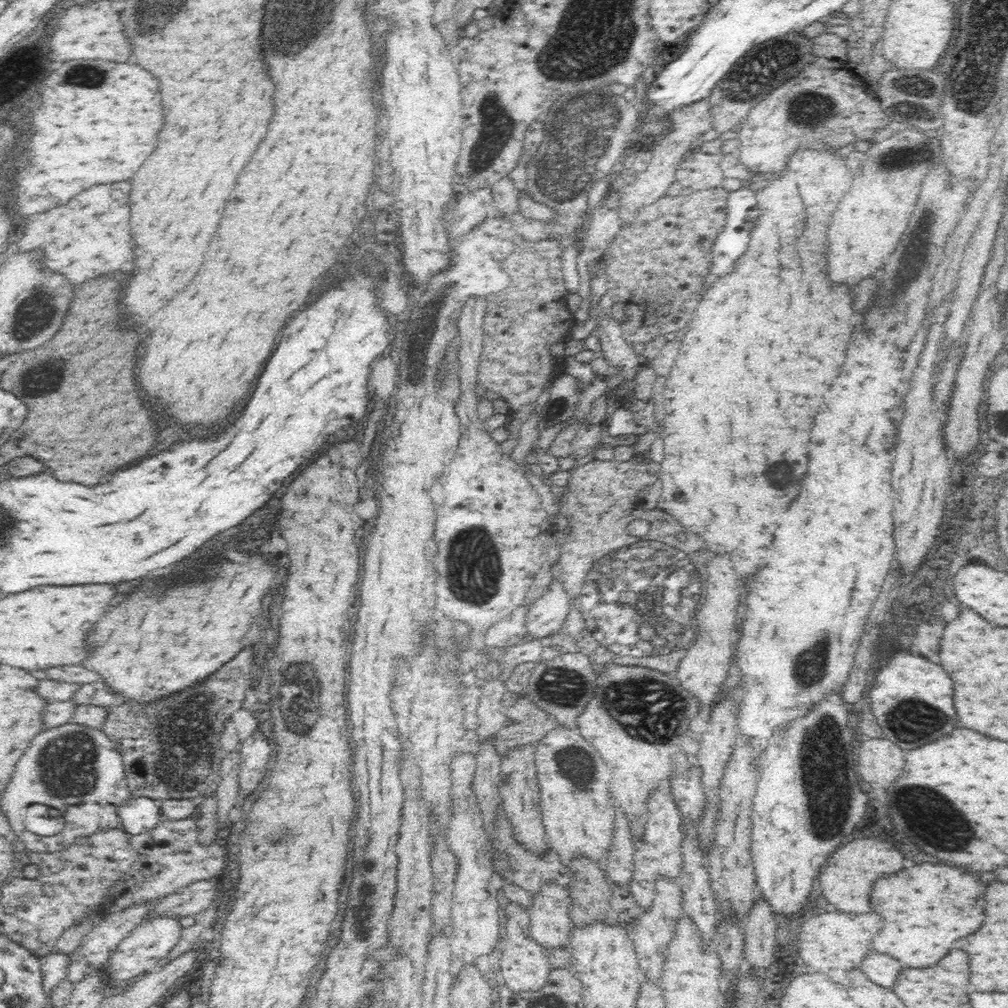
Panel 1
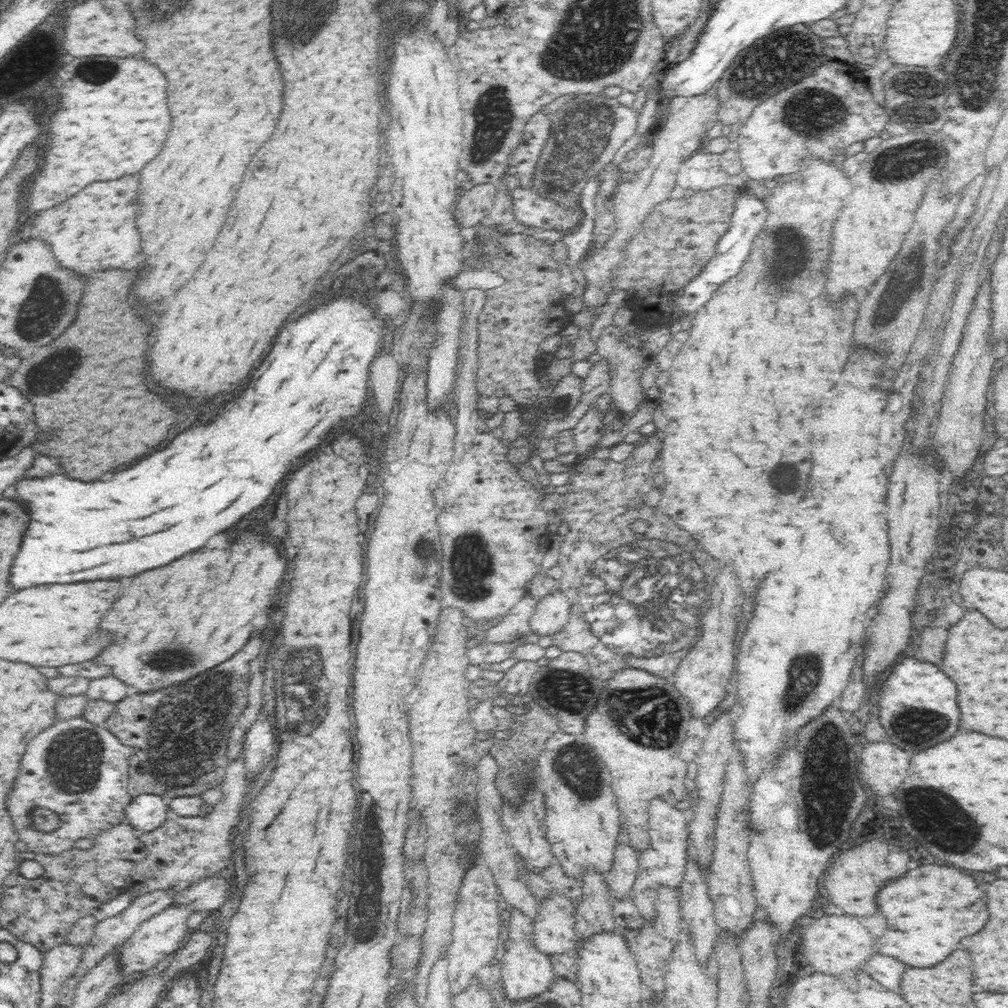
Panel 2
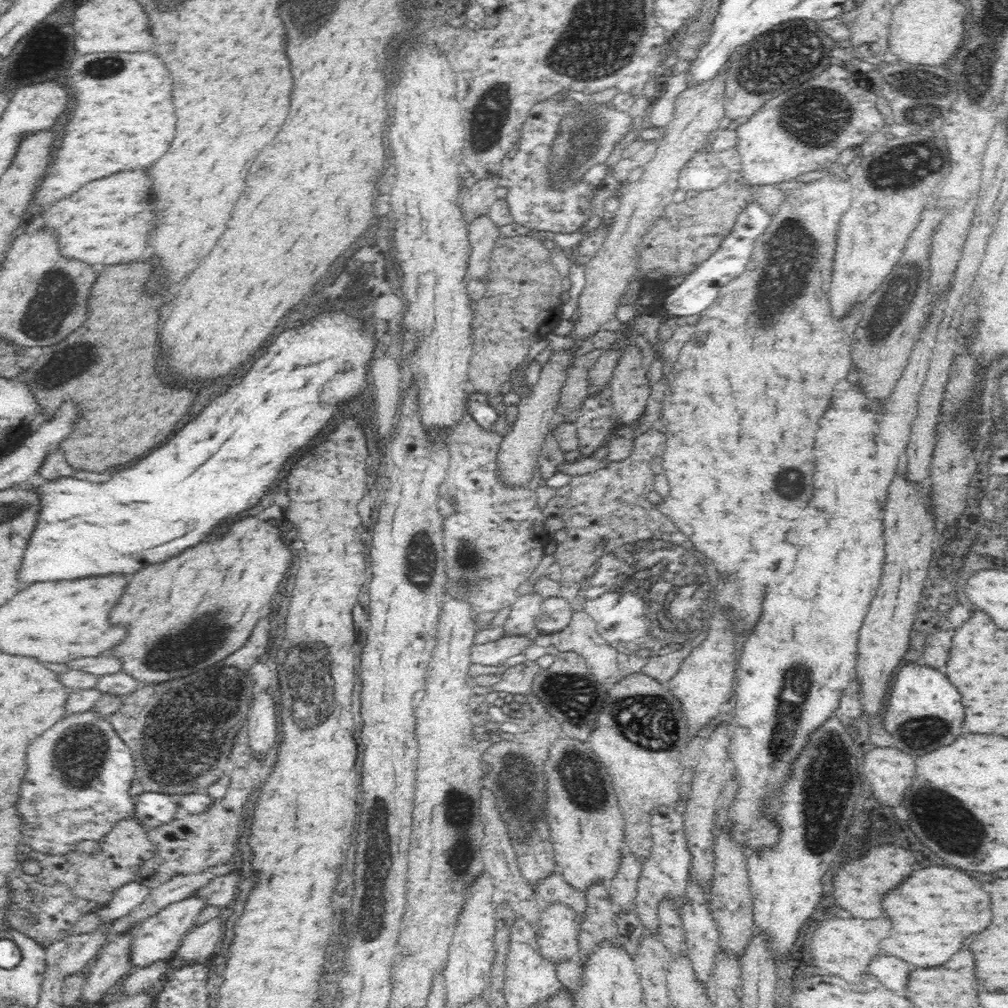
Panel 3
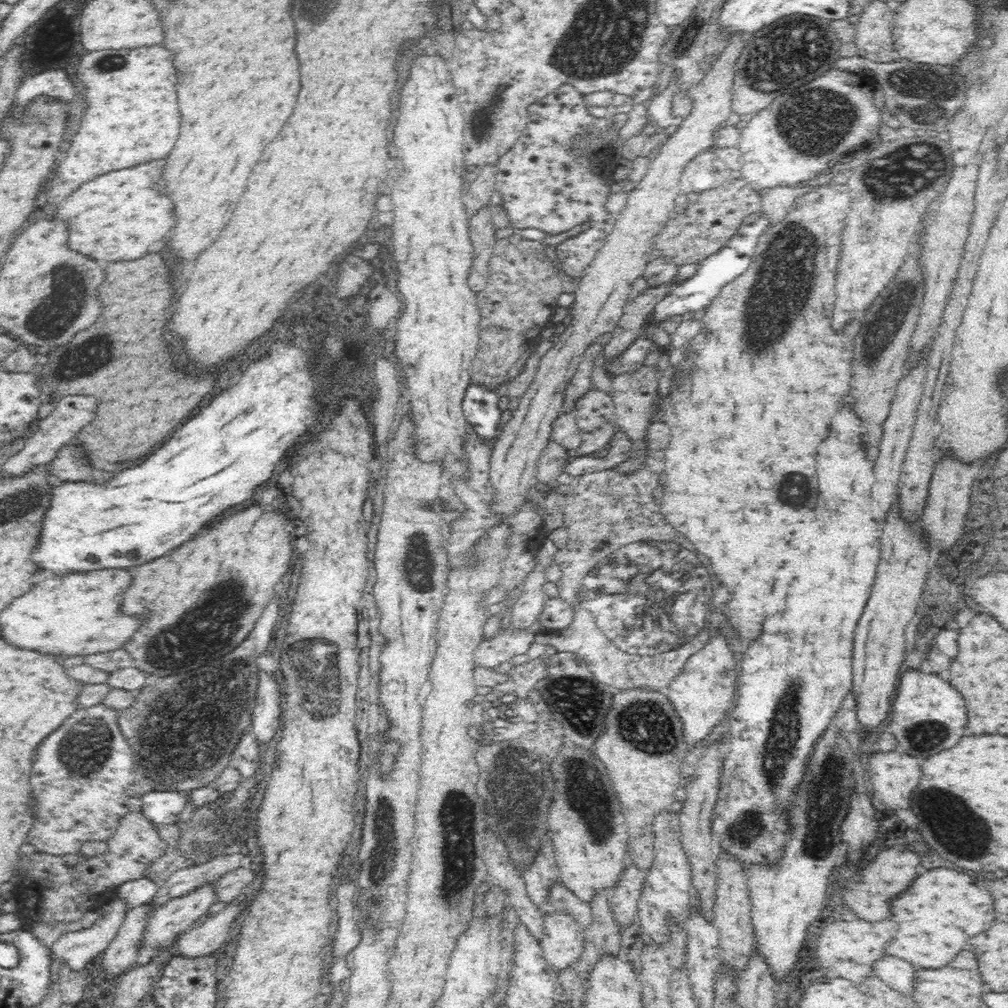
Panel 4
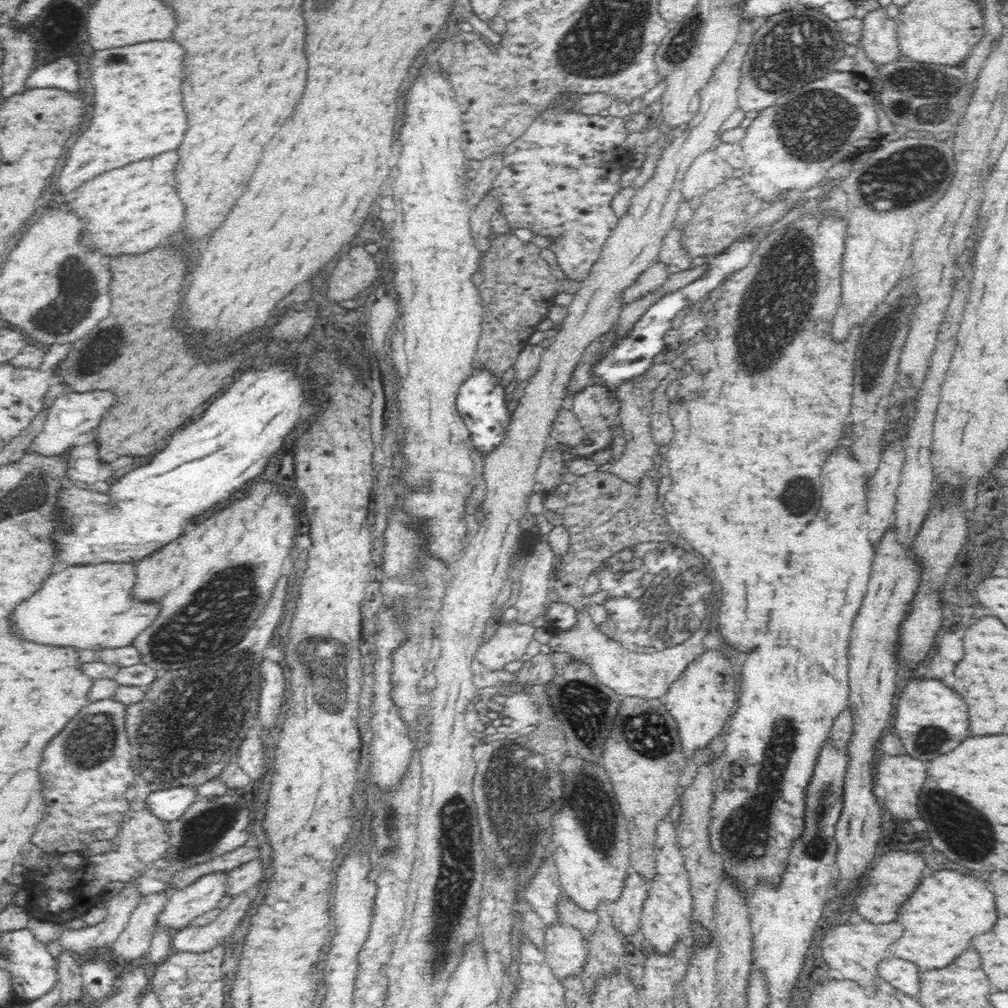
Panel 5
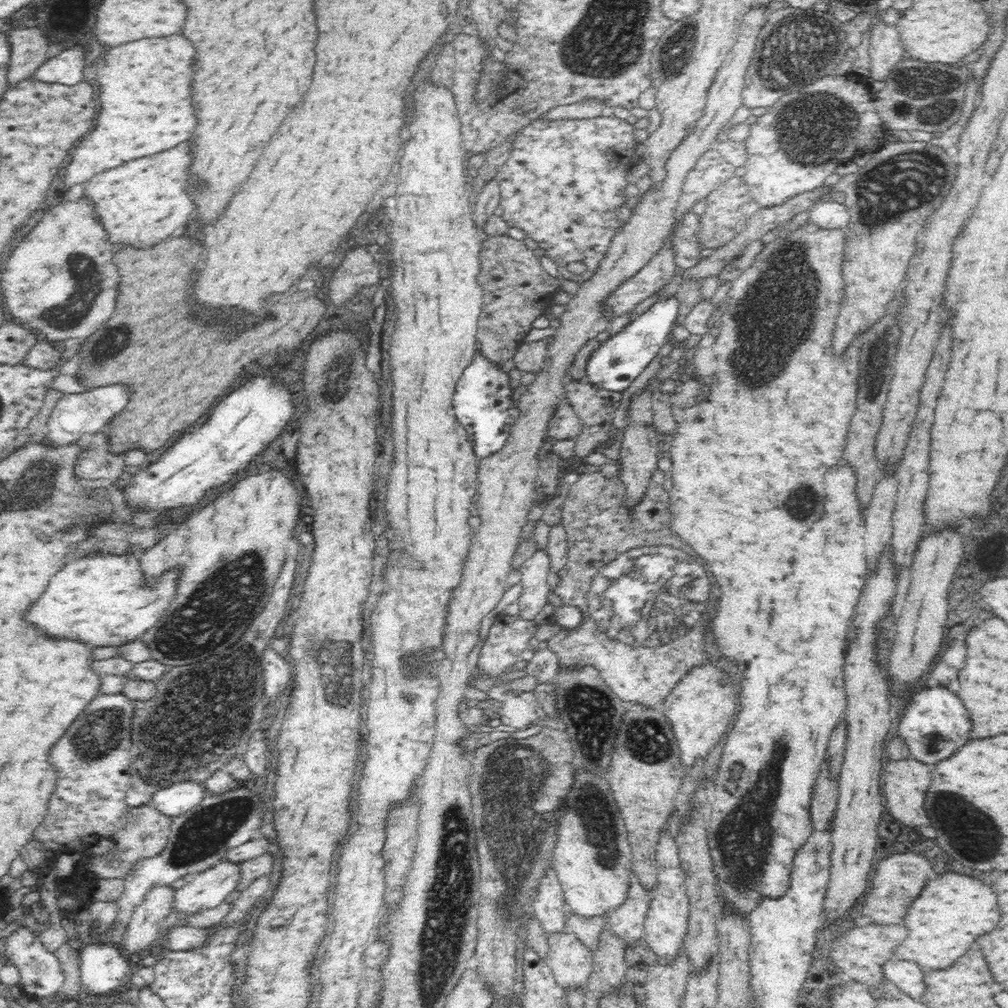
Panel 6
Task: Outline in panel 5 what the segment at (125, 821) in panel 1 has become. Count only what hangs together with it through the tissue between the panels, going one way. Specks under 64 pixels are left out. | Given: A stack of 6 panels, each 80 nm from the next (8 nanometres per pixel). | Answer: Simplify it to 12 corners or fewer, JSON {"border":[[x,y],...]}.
{"border":[[192,786],[151,792],[148,810],[167,824],[196,800]]}

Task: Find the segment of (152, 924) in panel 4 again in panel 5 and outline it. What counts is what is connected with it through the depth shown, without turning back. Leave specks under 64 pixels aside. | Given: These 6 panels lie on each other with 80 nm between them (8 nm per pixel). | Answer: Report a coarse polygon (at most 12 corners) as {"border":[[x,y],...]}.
{"border":[[229,872],[171,893],[157,926],[186,928],[226,896]]}

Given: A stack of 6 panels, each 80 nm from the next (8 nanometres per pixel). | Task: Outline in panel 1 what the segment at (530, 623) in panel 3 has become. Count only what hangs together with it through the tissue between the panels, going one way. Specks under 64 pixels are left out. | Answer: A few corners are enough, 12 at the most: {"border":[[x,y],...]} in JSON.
{"border":[[519,606],[486,630],[490,647],[522,642],[528,608]]}

